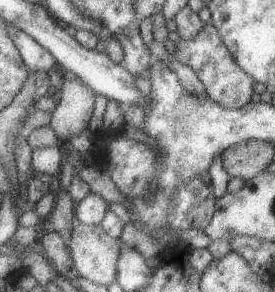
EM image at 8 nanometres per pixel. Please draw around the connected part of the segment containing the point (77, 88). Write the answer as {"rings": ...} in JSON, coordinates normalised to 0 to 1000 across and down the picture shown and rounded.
{"rings":[[[236,274],[211,325],[218,353],[185,428],[233,483],[324,438],[356,322],[302,274]]]}

